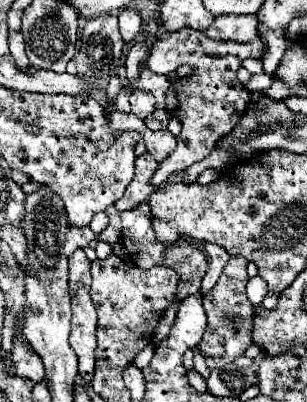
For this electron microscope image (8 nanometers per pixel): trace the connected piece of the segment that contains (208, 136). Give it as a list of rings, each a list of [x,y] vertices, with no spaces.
[[[180,29],[174,33],[160,35],[152,47],[152,53],[148,57],[150,69],[166,69],[172,71],[182,63],[188,63],[194,67],[194,75],[188,79],[182,79],[170,87],[166,93],[166,109],[174,115],[178,115],[182,123],[182,131],[176,137],[178,145],[176,149],[158,165],[154,171],[150,183],[156,187],[162,185],[168,175],[188,169],[192,163],[202,161],[206,155],[214,151],[214,145],[228,135],[234,125],[242,119],[242,115],[248,109],[250,93],[240,85],[236,79],[236,71],[240,69],[242,59],[246,57],[260,57],[262,55],[262,43],[260,39],[252,43],[234,43],[234,41],[214,41],[208,39],[202,31],[194,29]]]

